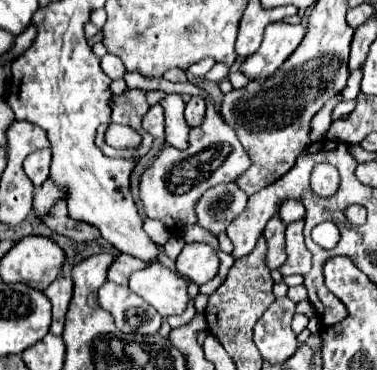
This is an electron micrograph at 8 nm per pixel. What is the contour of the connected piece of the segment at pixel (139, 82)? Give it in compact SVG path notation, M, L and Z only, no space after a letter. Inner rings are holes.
M125 73L125 83L129 89L159 89L165 93L187 93L187 95L199 95L207 99L207 115L203 125L195 127L189 131L189 147L187 149L173 149L173 145L167 145L161 149L161 153L155 157L153 165L149 165L141 177L139 177L139 197L145 209L145 215L149 219L163 221L163 225L171 231L171 235L181 235L185 225L195 225L197 223L197 213L195 213L195 201L199 197L219 185L219 183L229 183L237 179L249 165L249 157L245 149L241 147L235 131L221 119L219 111L215 109L211 97L198 86L185 83L171 83L165 77L159 79L145 79L139 73Z

